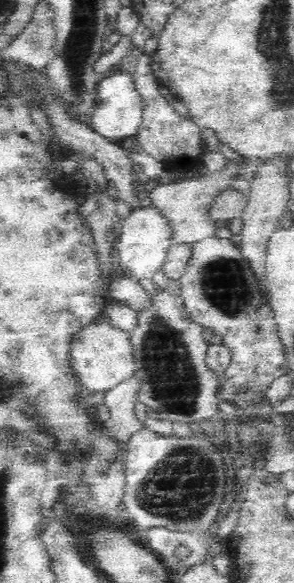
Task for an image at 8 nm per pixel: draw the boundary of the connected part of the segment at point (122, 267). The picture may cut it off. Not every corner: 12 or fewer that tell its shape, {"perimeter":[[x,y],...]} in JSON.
{"perimeter":[[159,207],[122,218],[118,273],[151,279],[173,244]]}

